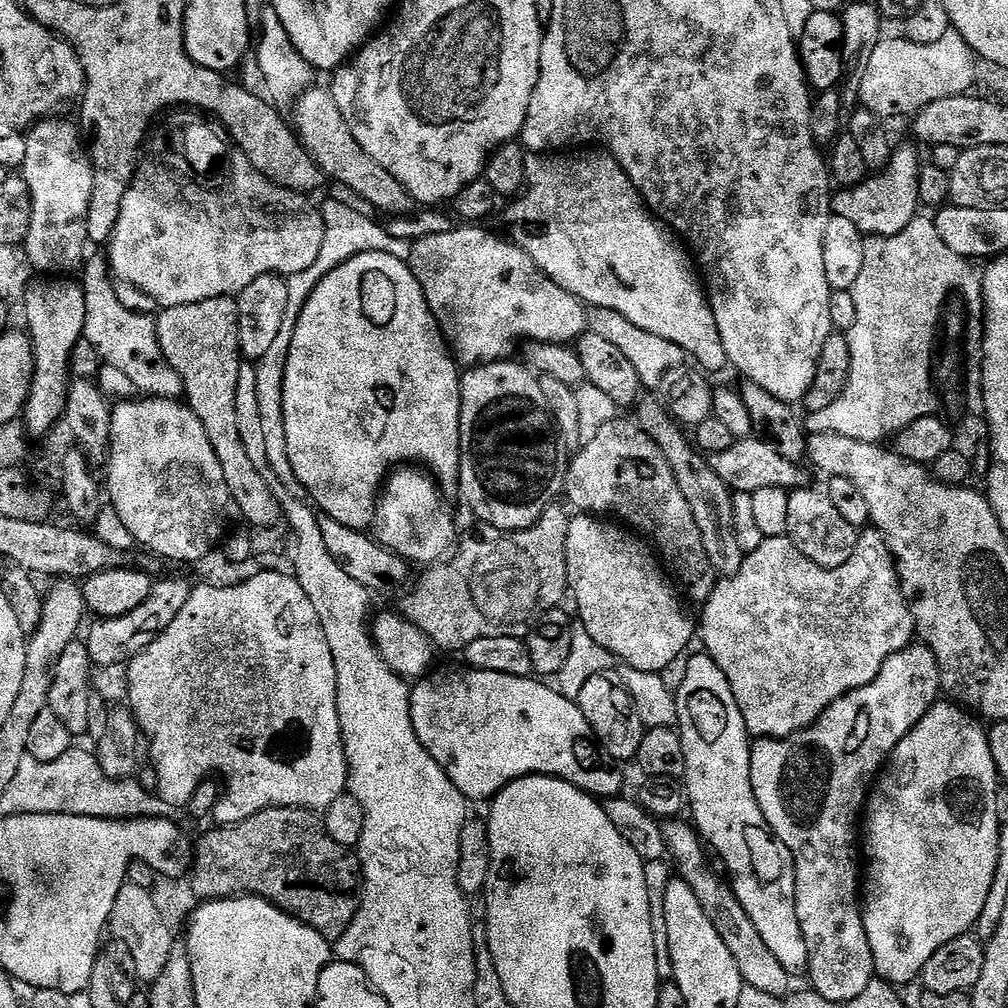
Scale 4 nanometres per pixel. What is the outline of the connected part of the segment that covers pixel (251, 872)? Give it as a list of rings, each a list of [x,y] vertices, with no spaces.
[[[267,808],[237,824],[216,826],[213,832],[206,833],[200,841],[197,839],[194,844],[194,863],[190,873],[190,883],[197,901],[209,902],[230,900],[238,896],[258,896],[262,900],[271,902],[274,907],[281,908],[283,912],[287,912],[295,920],[300,920],[306,926],[318,930],[318,934],[322,934],[328,941],[335,942],[346,934],[346,930],[352,925],[354,918],[358,914],[364,891],[364,871],[360,869],[359,855],[346,846],[338,846],[338,842],[334,842],[334,838],[330,838],[323,819],[315,811],[307,808]]]

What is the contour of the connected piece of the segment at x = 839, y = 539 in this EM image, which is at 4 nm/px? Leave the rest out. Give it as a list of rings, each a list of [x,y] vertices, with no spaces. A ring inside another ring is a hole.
[[[815,486],[797,488],[789,491],[790,498],[790,522],[788,523],[788,539],[798,546],[810,562],[814,562],[823,568],[837,568],[846,566],[850,562],[850,554],[854,554],[858,530],[838,514],[834,502],[830,502],[827,491],[820,492]]]

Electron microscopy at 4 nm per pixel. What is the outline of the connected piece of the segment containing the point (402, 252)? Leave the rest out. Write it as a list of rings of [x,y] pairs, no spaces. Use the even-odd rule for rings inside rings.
[[[332,198],[329,199],[328,205],[323,205],[322,211],[324,213],[324,241],[322,250],[318,254],[318,262],[314,262],[314,266],[310,266],[310,270],[302,270],[302,274],[287,277],[290,290],[288,319],[292,322],[300,317],[300,311],[306,306],[310,294],[314,294],[318,282],[322,282],[322,278],[326,278],[326,274],[332,271],[338,262],[347,257],[367,252],[389,252],[401,258],[407,257],[410,252],[409,241],[394,238],[388,232],[387,227],[380,225],[379,228],[379,223],[376,220],[360,217],[349,204],[340,204]]]

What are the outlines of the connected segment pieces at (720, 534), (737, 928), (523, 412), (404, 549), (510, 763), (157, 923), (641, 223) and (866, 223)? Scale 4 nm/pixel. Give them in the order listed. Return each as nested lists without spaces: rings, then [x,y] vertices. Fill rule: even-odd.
[[[641,399],[635,405],[635,412],[635,423],[659,446],[670,470],[674,470],[674,482],[678,482],[678,490],[682,490],[686,502],[690,502],[694,522],[698,522],[698,534],[702,534],[702,547],[706,550],[706,558],[710,558],[710,566],[720,578],[738,574],[746,554],[742,546],[738,546],[738,534],[734,534],[732,489],[722,482],[722,478],[718,478],[711,463],[701,455],[695,443],[689,437],[688,440],[684,437],[685,429],[677,424],[659,399]]]
[[[677,818],[663,825],[667,855],[676,863],[675,875],[684,880],[690,890],[694,890],[702,910],[706,910],[706,918],[714,922],[714,930],[718,930],[722,942],[726,942],[726,950],[730,950],[730,955],[734,957],[738,974],[742,974],[745,985],[754,990],[762,990],[762,994],[789,995],[793,991],[793,976],[778,963],[778,958],[774,958],[774,953],[766,947],[762,934],[758,934],[754,922],[750,922],[750,914],[742,910],[742,902],[738,902],[738,898],[732,893],[731,883],[725,882],[722,876],[720,881],[719,874],[712,869],[706,845],[695,827],[691,823],[683,824],[684,822],[683,819]]]
[[[507,359],[495,360],[492,364],[479,364],[477,368],[467,369],[460,378],[460,482],[458,492],[459,495],[464,495],[465,502],[472,507],[472,512],[480,519],[481,525],[497,528],[503,532],[521,532],[524,528],[530,528],[540,519],[546,509],[553,507],[557,503],[556,495],[559,497],[564,491],[566,471],[566,457],[557,451],[551,412],[547,408],[537,373],[523,363],[512,363],[511,359]]]
[[[404,466],[393,471],[383,485],[378,497],[378,507],[374,521],[374,530],[382,530],[382,539],[378,542],[386,542],[386,548],[389,552],[393,552],[401,560],[407,560],[409,565],[412,566],[417,566],[416,564],[432,566],[443,561],[445,557],[440,550],[447,550],[451,553],[458,540],[456,524],[452,521],[452,512],[444,505],[443,498],[445,499],[440,485],[427,471],[417,470],[412,466]]]
[[[463,670],[464,672],[436,672],[415,681],[411,685],[412,697],[410,698],[410,718],[414,722],[414,734],[418,734],[418,742],[426,746],[430,758],[442,766],[442,770],[458,786],[460,793],[464,795],[465,800],[475,802],[475,800],[491,801],[493,796],[497,796],[512,780],[520,780],[524,776],[553,776],[555,780],[565,780],[570,786],[582,790],[587,796],[600,798],[619,797],[625,790],[624,772],[619,763],[613,760],[609,752],[605,752],[599,742],[597,742],[594,730],[590,722],[582,714],[579,703],[563,696],[555,687],[547,688],[547,683],[541,682],[536,678],[526,676],[507,676],[506,674],[490,674],[490,670]]]
[[[125,883],[124,889],[118,894],[118,902],[114,902],[110,932],[116,935],[115,939],[130,950],[130,958],[134,958],[134,976],[137,981],[151,986],[156,979],[166,970],[174,951],[172,936],[174,929],[163,921],[154,904],[154,896],[146,889]],[[132,896],[136,900],[132,900]]]
[[[576,150],[573,156],[564,155],[568,154],[528,156],[527,181],[519,195],[509,203],[513,204],[504,212],[504,220],[508,223],[507,235],[512,243],[526,250],[526,254],[534,258],[538,267],[555,284],[577,296],[585,305],[614,310],[622,314],[622,318],[630,318],[638,330],[658,334],[658,338],[666,338],[666,342],[682,346],[685,357],[692,359],[693,356],[705,373],[727,369],[726,346],[722,346],[718,322],[714,322],[712,307],[708,305],[701,277],[690,263],[689,253],[683,247],[676,248],[677,241],[653,215],[620,163],[607,151]]]
[[[908,144],[901,148],[899,145],[883,170],[869,175],[861,184],[835,193],[832,201],[833,213],[854,222],[854,226],[858,226],[865,237],[893,236],[906,230],[906,226],[910,226],[910,222],[916,219],[922,208],[918,194],[921,167],[922,159],[920,160],[919,154]]]

